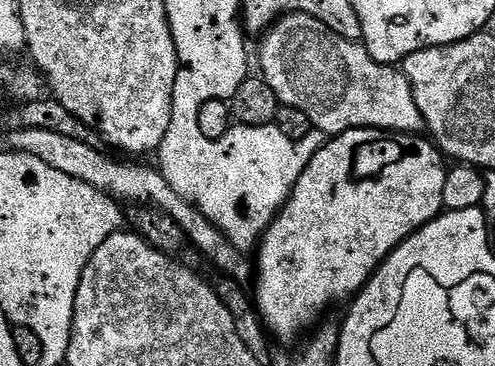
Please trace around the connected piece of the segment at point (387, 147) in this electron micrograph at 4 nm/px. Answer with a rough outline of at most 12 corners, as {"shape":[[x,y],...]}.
{"shape":[[357,127],[256,248],[274,340],[352,300],[443,211],[428,138]]}

